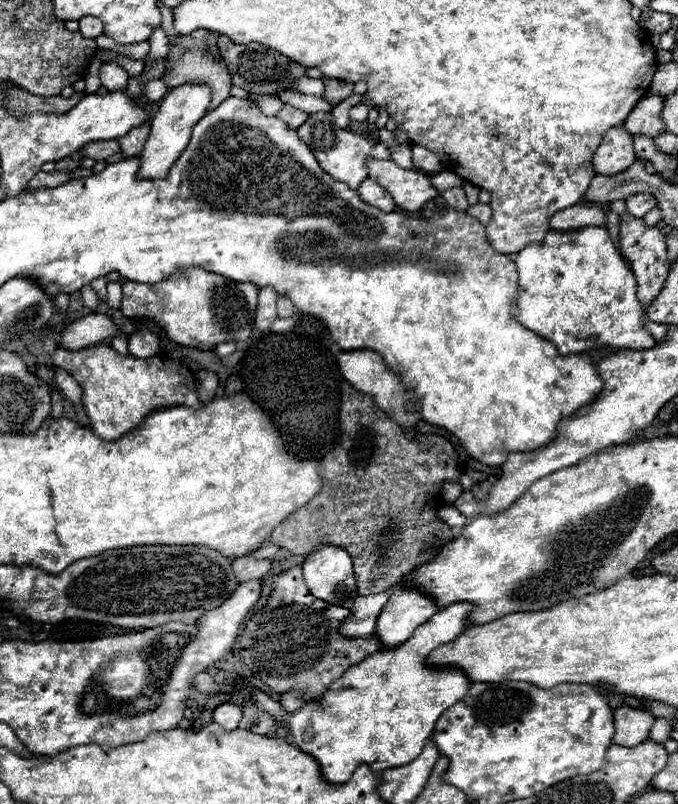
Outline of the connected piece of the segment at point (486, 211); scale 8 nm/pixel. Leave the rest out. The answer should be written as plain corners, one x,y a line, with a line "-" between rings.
476,203
476,205
470,205
468,209
466,209
466,213
470,215
470,217
476,217
476,219
480,219
484,225
490,221
490,215
492,215
492,209
490,209
490,205
484,205
484,203

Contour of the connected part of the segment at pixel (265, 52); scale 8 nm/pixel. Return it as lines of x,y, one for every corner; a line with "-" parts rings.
220,35
218,37
218,49
222,59
226,59
230,75
232,75
232,83
246,89
248,93
264,93
264,95
278,95
282,91
294,89
294,81
306,75
306,67
302,67
300,63
290,61
288,57
284,57
282,53
264,47
260,43
248,43
248,45
238,45
234,41
230,41
228,37

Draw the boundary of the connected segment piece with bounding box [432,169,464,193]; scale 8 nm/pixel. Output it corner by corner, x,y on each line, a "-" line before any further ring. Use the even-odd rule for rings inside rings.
444,169
444,171
440,171
438,175
434,175
434,179
432,179
432,185
442,193
444,189
448,189
448,187
456,187
456,185
462,185
464,181
460,179
460,177
456,177
454,173
450,173
448,169

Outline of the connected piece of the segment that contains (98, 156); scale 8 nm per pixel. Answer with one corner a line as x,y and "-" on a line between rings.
110,139
110,141
94,141
94,143
88,143
86,147
80,149
80,153
84,157
94,159
94,161
104,161
106,157
110,157
110,155
114,155
118,151
120,151
120,147
118,147
118,143
114,139

